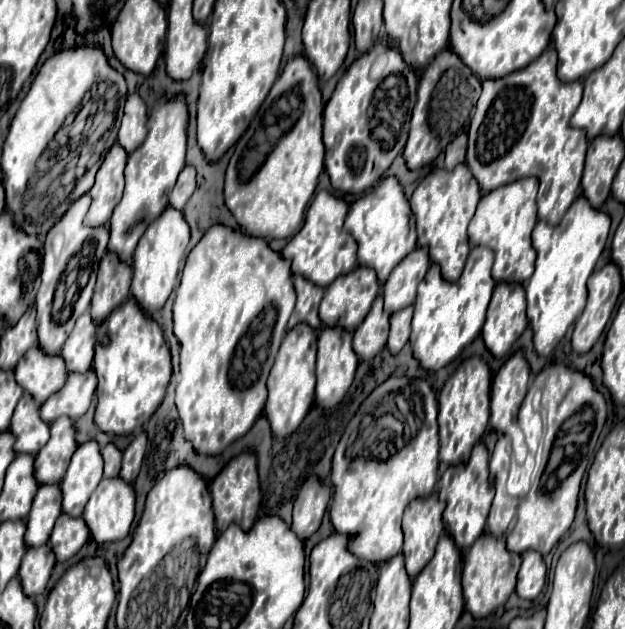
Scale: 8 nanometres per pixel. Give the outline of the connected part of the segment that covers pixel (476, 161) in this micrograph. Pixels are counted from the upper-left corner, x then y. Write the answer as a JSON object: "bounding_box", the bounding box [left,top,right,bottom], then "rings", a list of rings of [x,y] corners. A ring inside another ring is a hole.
{"bounding_box":[466,45,588,225],"rings":[[[550,45],[536,63],[530,63],[524,67],[524,71],[512,71],[512,75],[506,75],[504,79],[484,79],[482,81],[482,93],[476,101],[474,115],[470,119],[468,127],[468,155],[466,165],[476,177],[480,189],[484,193],[512,183],[522,177],[538,177],[542,185],[542,199],[540,199],[540,217],[542,221],[548,221],[550,225],[556,225],[570,203],[578,195],[582,167],[584,167],[584,155],[588,147],[588,139],[584,131],[576,131],[570,125],[570,117],[574,115],[576,107],[582,99],[582,83],[562,83],[556,77],[556,51]]]}

